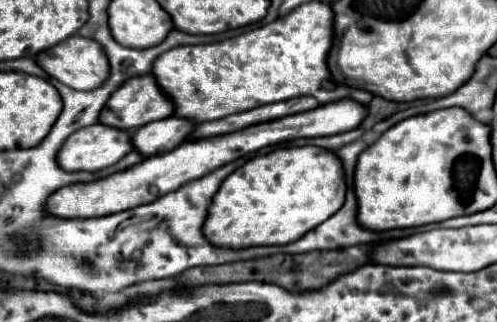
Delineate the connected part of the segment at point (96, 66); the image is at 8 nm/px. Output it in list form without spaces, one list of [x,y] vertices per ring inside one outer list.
[[[80,34],[70,36],[68,40],[60,42],[58,46],[52,46],[50,50],[44,50],[36,56],[40,68],[44,68],[52,78],[60,80],[62,84],[74,88],[74,90],[94,90],[106,82],[110,76],[110,64],[106,62],[106,54],[98,42],[84,38]]]

